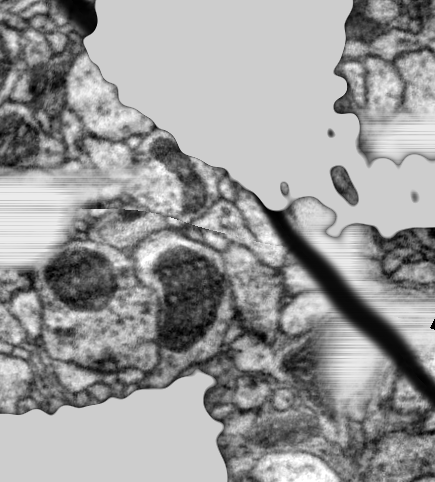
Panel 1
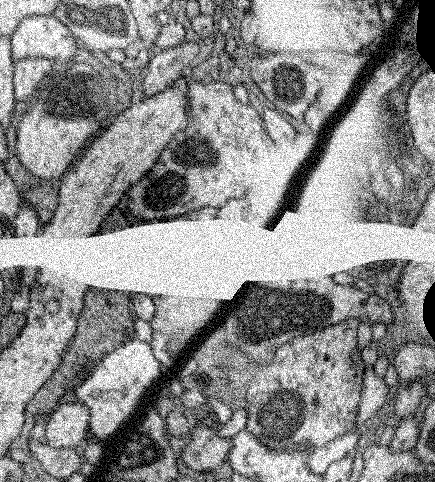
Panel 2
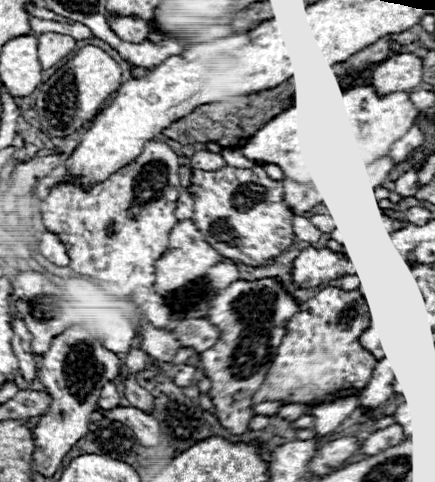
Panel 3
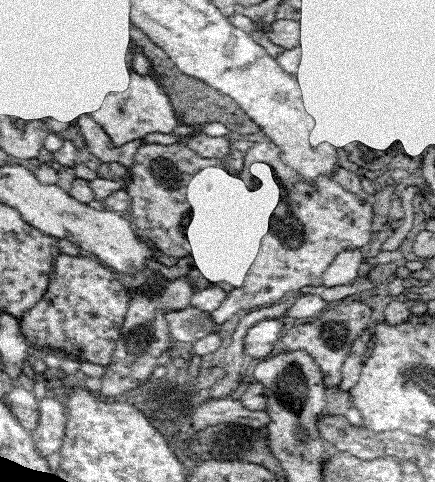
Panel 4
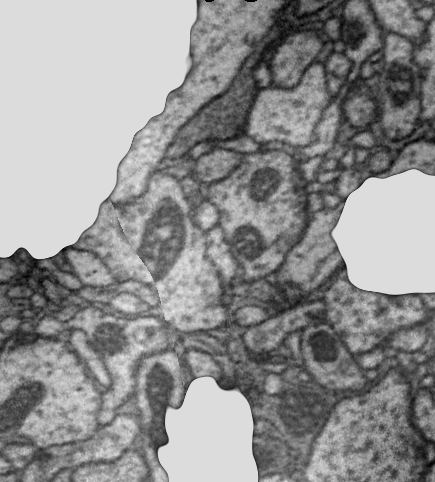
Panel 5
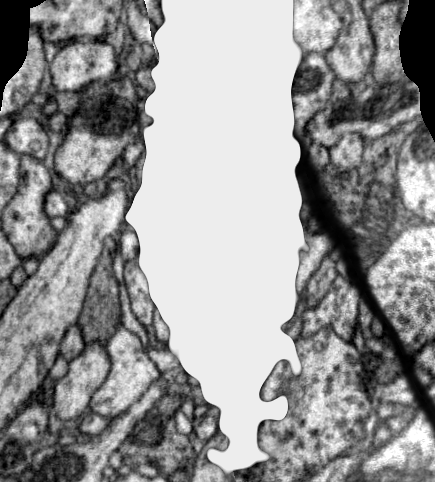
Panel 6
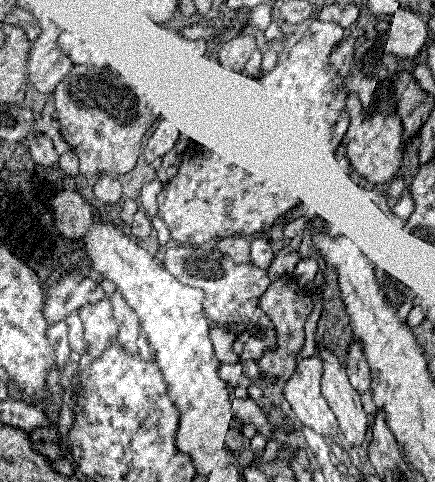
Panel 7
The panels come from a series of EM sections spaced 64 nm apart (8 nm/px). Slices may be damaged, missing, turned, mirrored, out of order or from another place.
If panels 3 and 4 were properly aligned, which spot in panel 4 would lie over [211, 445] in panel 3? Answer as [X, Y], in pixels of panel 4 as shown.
[126, 417]

